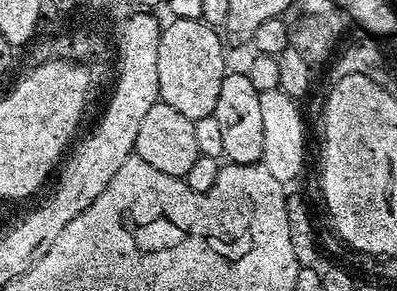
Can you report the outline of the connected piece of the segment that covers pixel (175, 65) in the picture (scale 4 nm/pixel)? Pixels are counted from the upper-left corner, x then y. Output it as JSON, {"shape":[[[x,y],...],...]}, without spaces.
{"shape":[[[171,18],[169,22],[162,27],[160,49],[156,57],[159,100],[172,105],[172,109],[184,113],[184,117],[189,119],[213,115],[216,97],[220,97],[220,85],[228,73],[226,51],[222,48],[223,36],[201,19]]]}

